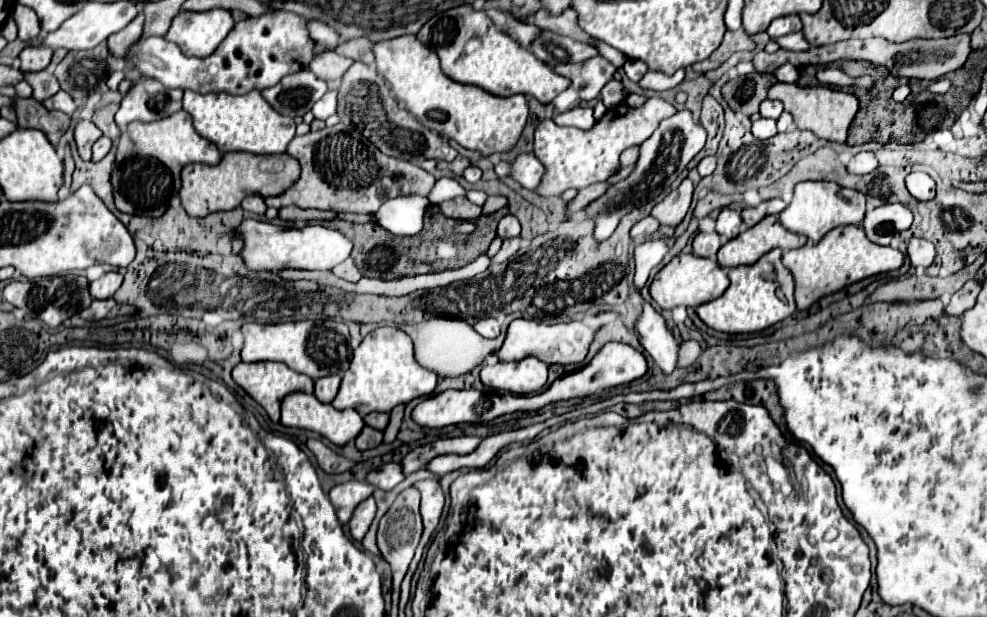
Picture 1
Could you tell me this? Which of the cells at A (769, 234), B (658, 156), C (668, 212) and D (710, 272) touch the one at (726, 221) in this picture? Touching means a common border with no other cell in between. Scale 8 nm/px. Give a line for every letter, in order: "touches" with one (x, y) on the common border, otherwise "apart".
A: touches (734, 236)
B: apart
C: apart
D: apart

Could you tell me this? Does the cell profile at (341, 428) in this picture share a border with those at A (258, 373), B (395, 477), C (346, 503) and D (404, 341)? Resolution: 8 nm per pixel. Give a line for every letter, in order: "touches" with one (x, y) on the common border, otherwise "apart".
A: touches (287, 395)
B: apart
C: apart
D: touches (346, 408)

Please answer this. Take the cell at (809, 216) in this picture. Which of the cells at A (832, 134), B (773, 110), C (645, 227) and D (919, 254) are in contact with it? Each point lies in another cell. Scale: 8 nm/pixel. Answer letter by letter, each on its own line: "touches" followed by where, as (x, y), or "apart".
A: apart
B: apart
C: apart
D: apart

